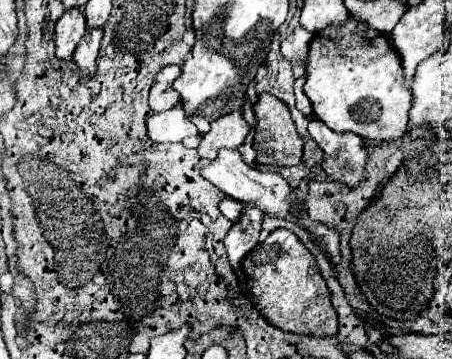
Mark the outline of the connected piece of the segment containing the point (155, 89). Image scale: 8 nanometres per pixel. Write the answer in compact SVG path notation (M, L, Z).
M164 66L158 74L156 80L150 88L150 108L154 112L164 112L174 108L180 102L178 92L172 88L172 82L180 76L178 66Z

